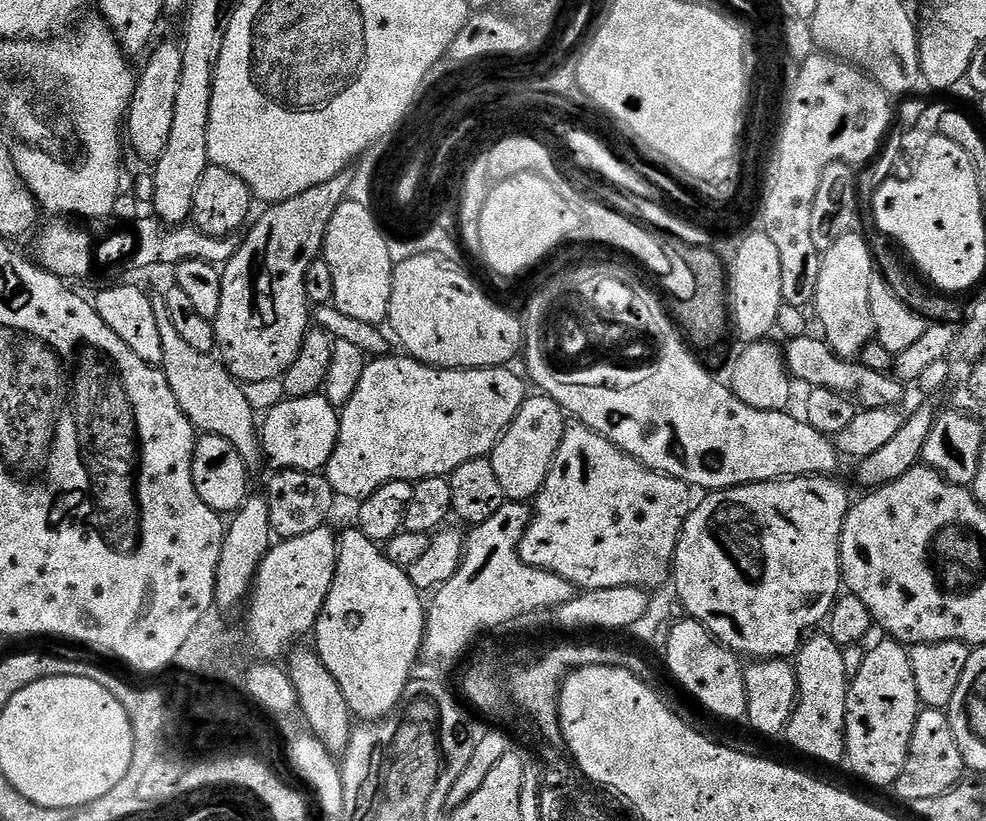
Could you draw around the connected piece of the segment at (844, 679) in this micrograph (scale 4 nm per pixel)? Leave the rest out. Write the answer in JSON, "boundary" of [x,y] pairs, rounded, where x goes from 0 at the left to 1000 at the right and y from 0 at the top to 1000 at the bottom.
{"boundary":[[[824,772],[812,783],[810,793],[805,800],[807,815],[807,862],[799,876],[799,884],[795,888],[794,900],[799,900],[799,906],[807,916],[815,921],[825,921],[836,931],[848,931],[857,924],[858,912],[856,909],[856,886],[858,884],[858,860],[860,859],[860,836],[862,827],[858,821],[855,806],[855,788],[852,788],[840,772],[828,775]]]}

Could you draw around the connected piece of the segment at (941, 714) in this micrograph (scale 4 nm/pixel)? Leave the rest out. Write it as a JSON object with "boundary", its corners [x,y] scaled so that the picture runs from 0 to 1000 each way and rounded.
{"boundary":[[[937,862],[929,876],[927,894],[923,899],[919,933],[907,956],[910,972],[921,977],[928,977],[931,972],[951,972],[973,955],[979,940],[978,924],[972,918],[972,904],[968,904],[960,866]]]}

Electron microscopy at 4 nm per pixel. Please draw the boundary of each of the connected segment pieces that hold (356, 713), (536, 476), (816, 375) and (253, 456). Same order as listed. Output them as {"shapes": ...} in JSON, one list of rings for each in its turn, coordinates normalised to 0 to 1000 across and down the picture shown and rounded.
{"shapes":[[[[360,641],[354,643],[354,648],[346,647],[343,653],[341,698],[335,724],[329,730],[325,750],[320,755],[318,793],[346,837],[358,873],[369,879],[385,879],[405,855],[406,847],[412,840],[419,822],[418,812],[422,803],[427,803],[432,736],[426,732],[427,717],[420,714],[409,691],[396,682],[382,659],[371,655],[371,650],[367,650]]],[[[551,480],[543,481],[532,485],[525,504],[515,515],[511,530],[497,552],[505,592],[509,592],[516,610],[539,610],[547,602],[574,520],[574,503],[568,492]]],[[[809,409],[795,424],[796,445],[800,454],[808,463],[819,467],[820,471],[842,474],[853,481],[866,481],[867,488],[875,498],[895,497],[912,493],[917,482],[918,469],[909,460],[899,457],[870,442],[870,438],[859,438],[848,431],[837,413],[824,409]]],[[[159,358],[153,362],[154,371],[156,373],[156,385],[160,393],[160,409],[164,414],[164,443],[162,449],[172,467],[172,473],[176,477],[177,485],[181,486],[181,492],[184,495],[186,503],[193,509],[194,514],[200,521],[200,525],[210,530],[229,533],[234,540],[246,563],[254,572],[260,572],[263,565],[266,565],[266,547],[264,543],[264,530],[262,520],[262,507],[258,504],[258,497],[247,477],[246,469],[239,464],[231,453],[226,442],[217,435],[214,430],[203,429],[194,425],[192,420],[184,410],[181,402],[176,398],[176,392],[172,389],[171,378],[168,375],[168,368],[165,359]]]]}

